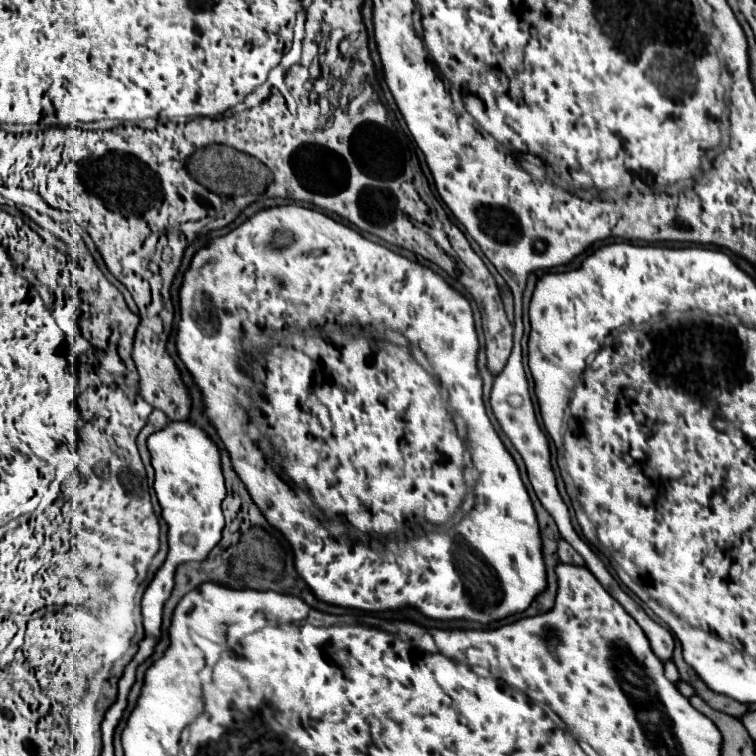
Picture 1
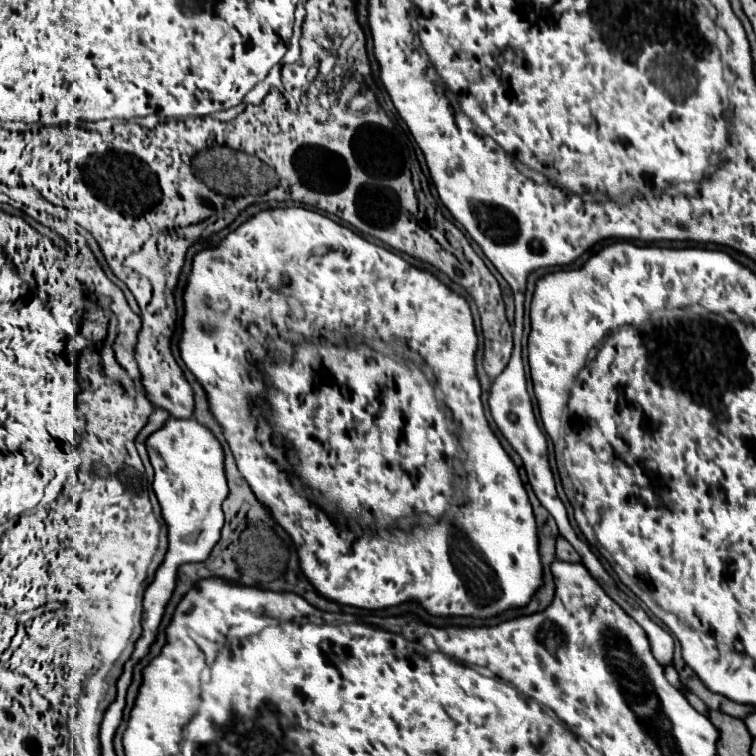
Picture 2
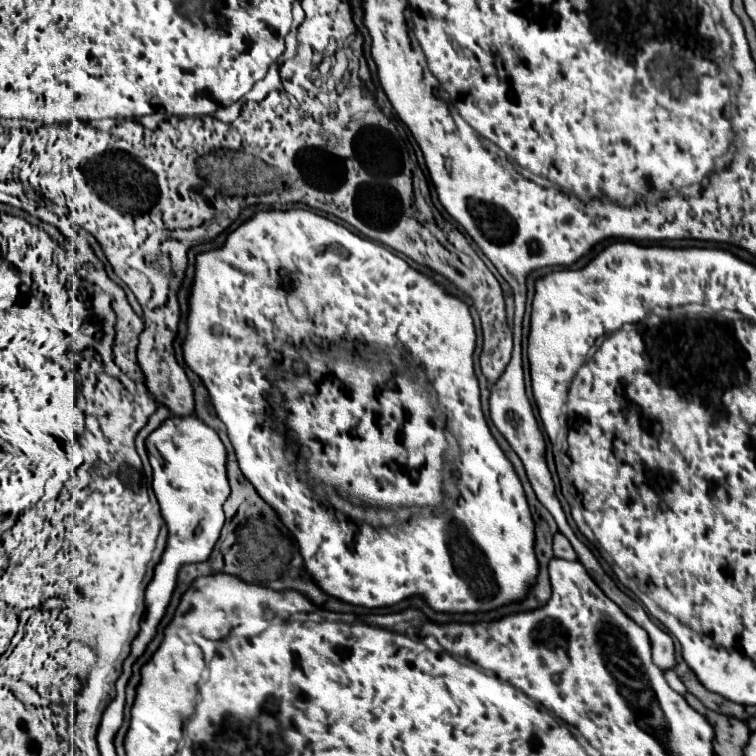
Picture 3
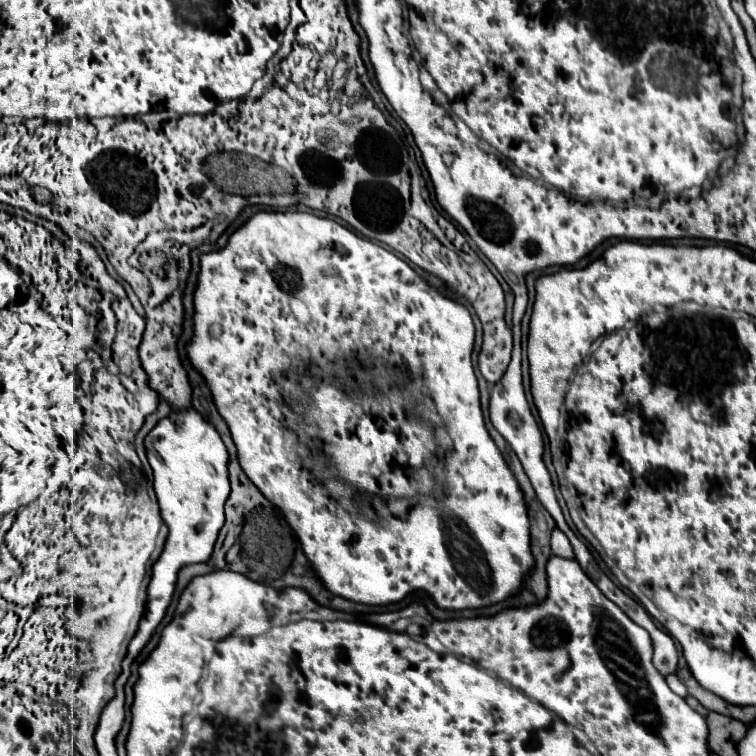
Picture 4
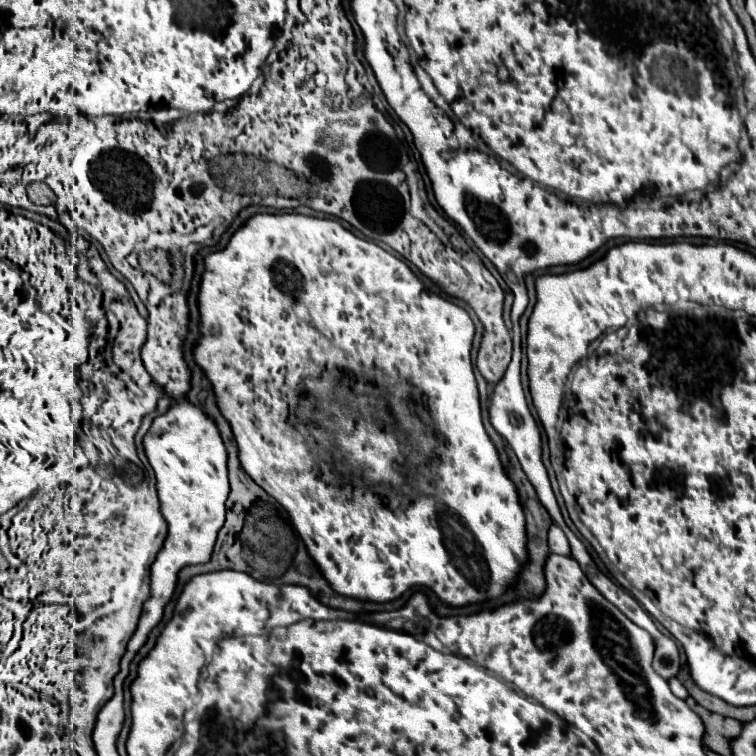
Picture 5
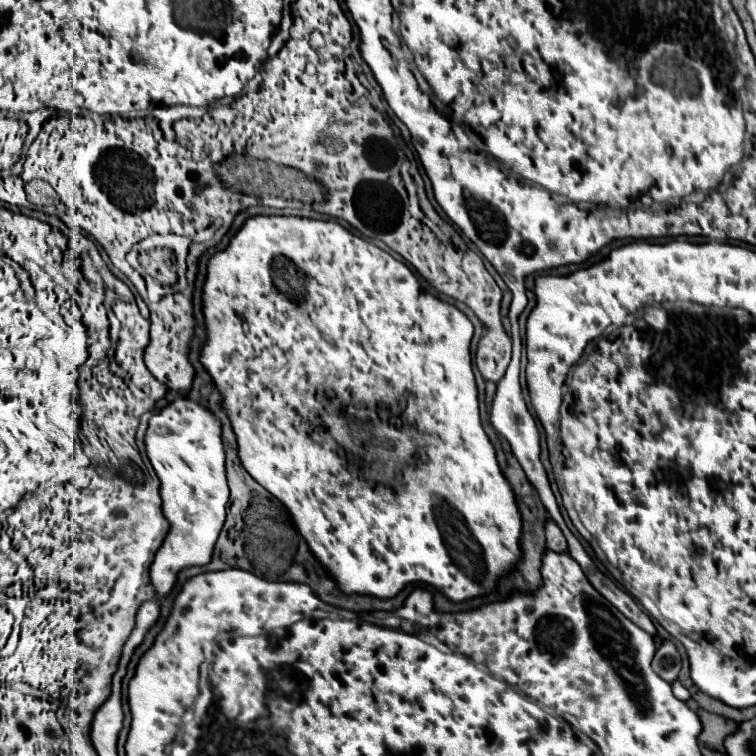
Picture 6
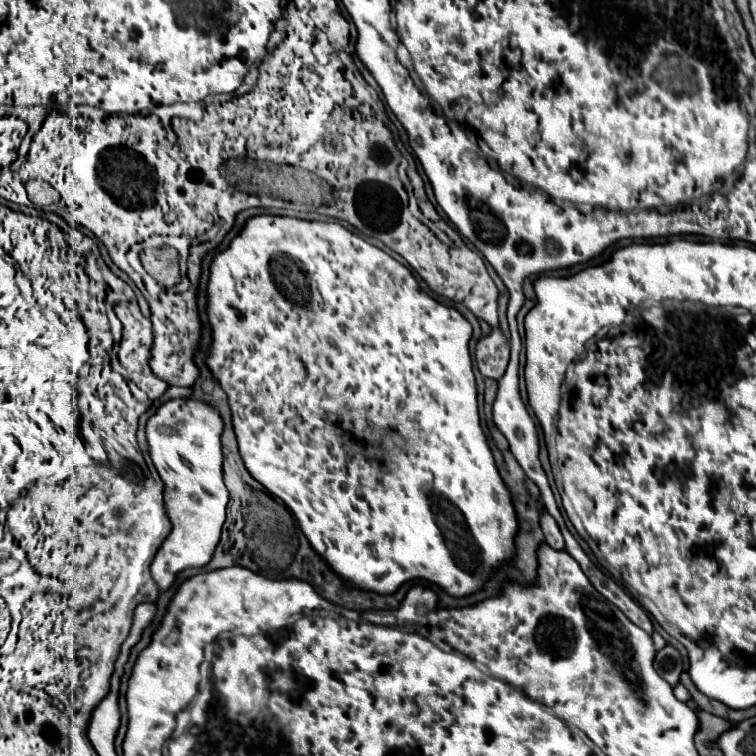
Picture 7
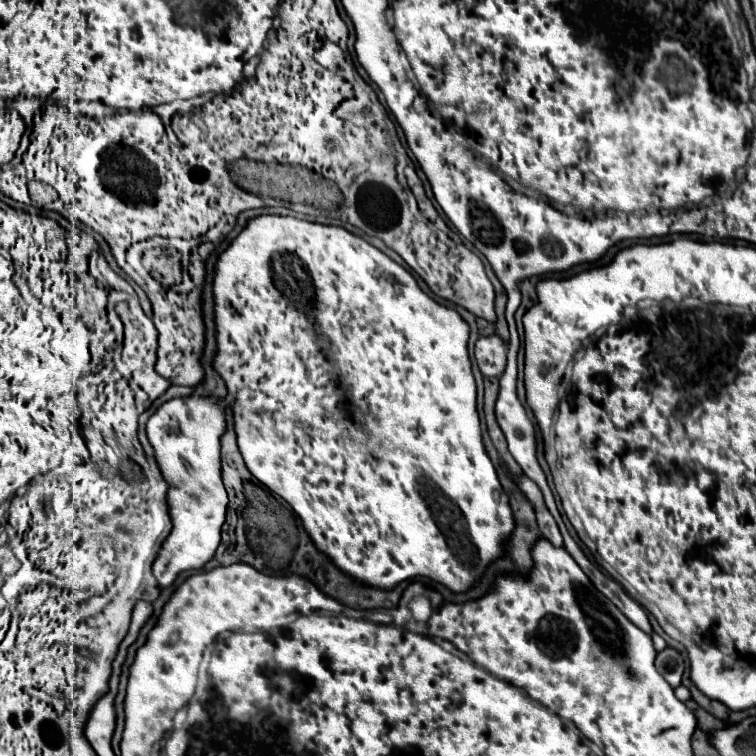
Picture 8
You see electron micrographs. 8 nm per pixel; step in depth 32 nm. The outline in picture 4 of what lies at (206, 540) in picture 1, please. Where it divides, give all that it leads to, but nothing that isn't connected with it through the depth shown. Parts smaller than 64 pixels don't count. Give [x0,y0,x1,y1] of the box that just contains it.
[96,408,230,748]

